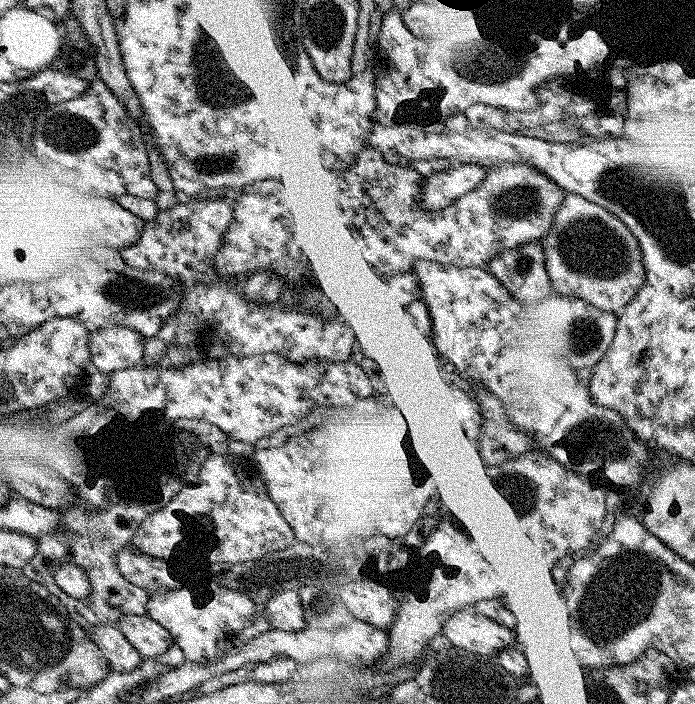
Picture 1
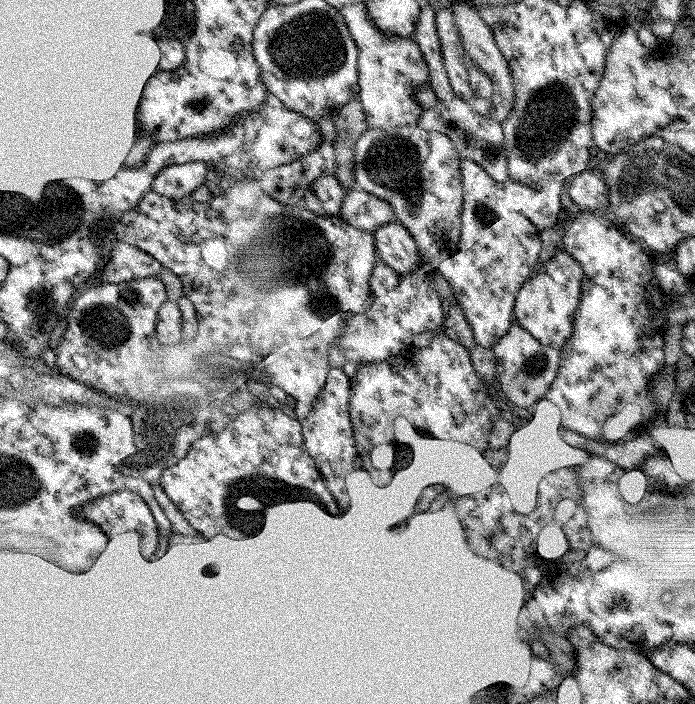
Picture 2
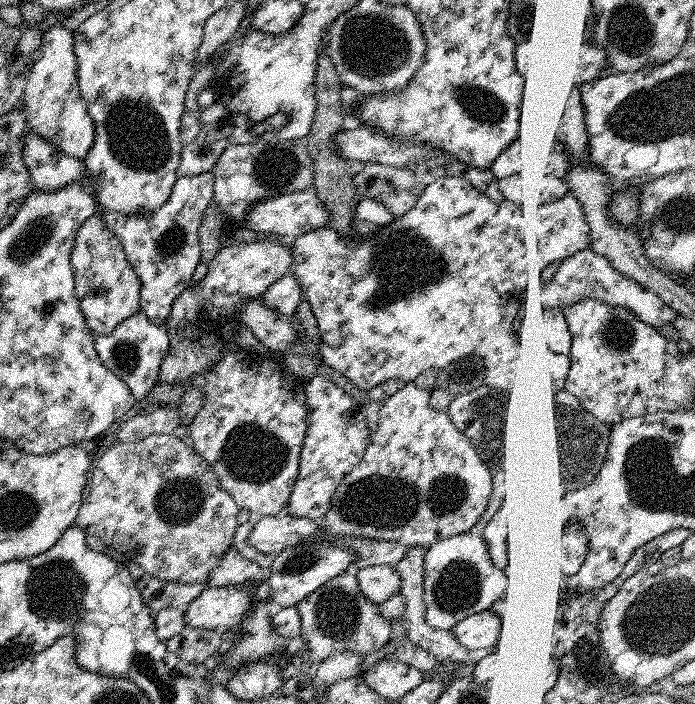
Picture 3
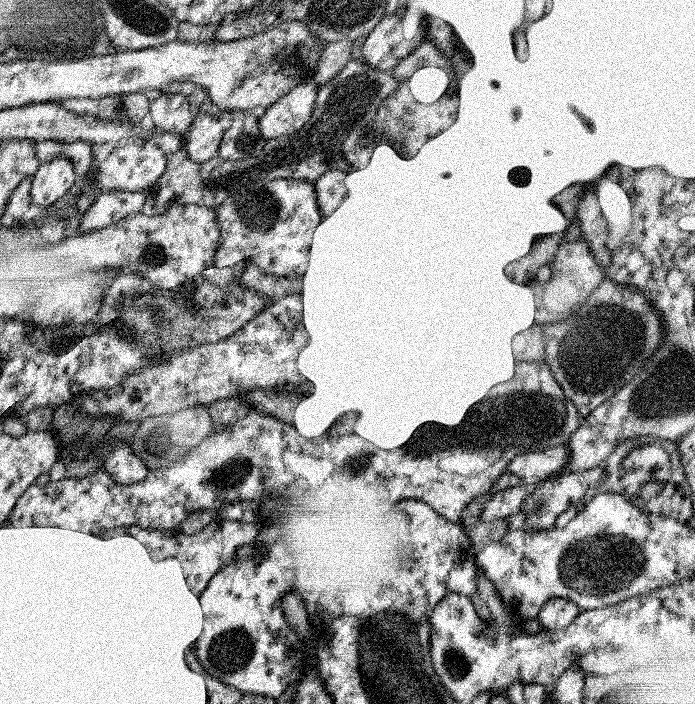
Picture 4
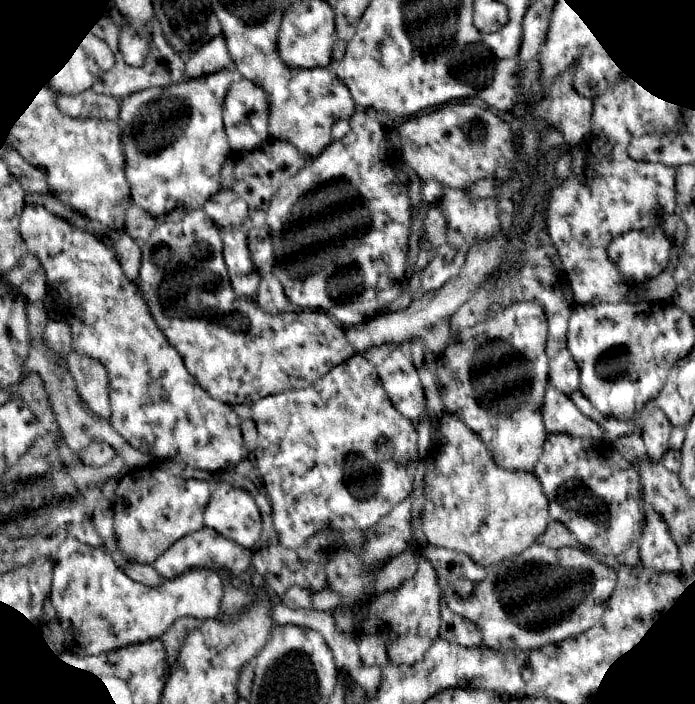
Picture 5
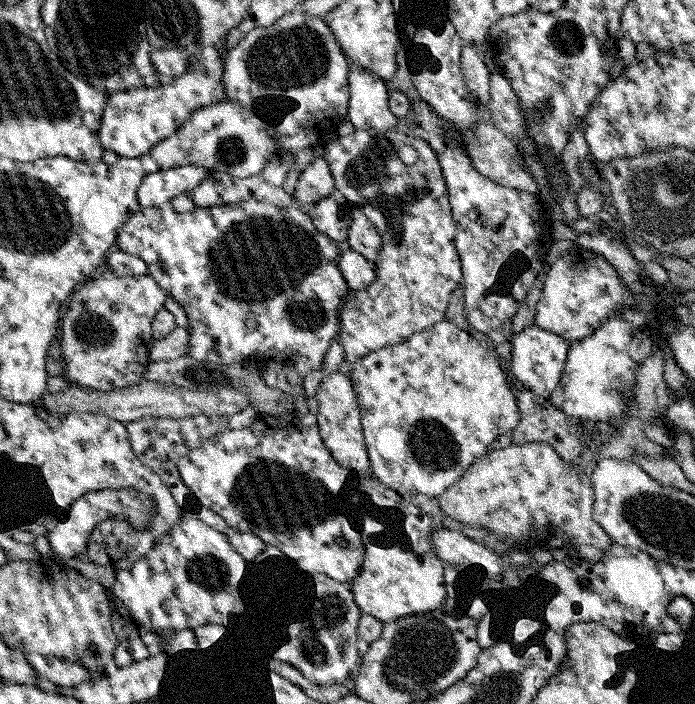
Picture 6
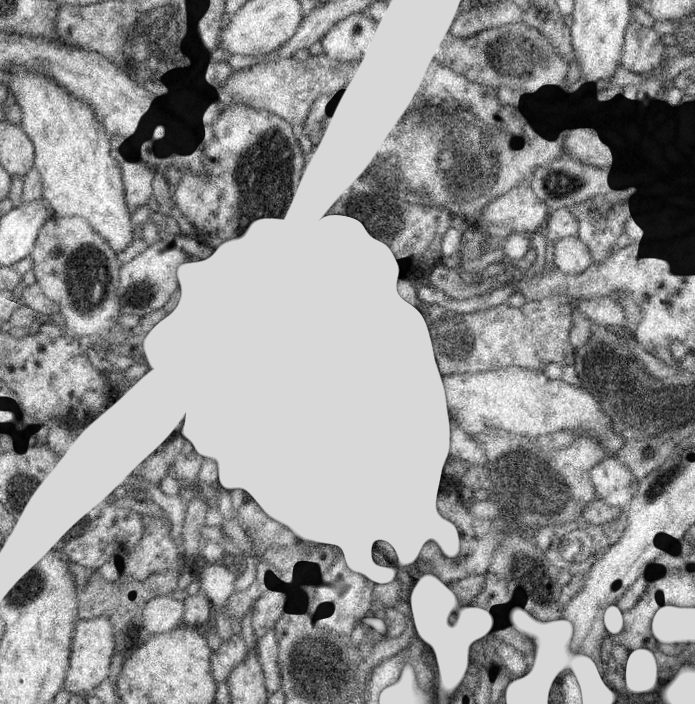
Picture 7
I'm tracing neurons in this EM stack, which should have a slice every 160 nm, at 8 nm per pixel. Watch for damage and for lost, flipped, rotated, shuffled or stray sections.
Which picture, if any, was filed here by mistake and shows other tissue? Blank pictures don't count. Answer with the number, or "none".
7

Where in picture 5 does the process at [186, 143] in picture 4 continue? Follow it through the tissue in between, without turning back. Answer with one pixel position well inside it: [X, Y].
[561, 413]

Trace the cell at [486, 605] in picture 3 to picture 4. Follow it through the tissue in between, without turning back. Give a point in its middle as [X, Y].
[135, 166]

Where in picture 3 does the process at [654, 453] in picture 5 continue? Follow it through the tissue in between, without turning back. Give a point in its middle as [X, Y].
[481, 631]

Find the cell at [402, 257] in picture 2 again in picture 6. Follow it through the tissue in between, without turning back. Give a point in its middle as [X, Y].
[362, 237]

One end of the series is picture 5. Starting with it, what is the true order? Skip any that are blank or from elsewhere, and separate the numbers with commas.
5, 6, 2, 3, 1, 4

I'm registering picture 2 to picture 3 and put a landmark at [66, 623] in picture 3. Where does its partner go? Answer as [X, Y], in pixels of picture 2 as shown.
[601, 632]

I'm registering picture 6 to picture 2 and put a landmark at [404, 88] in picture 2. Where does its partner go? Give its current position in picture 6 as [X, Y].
[392, 95]

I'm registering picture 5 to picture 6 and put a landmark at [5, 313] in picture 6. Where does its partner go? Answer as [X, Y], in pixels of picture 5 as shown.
[525, 57]

